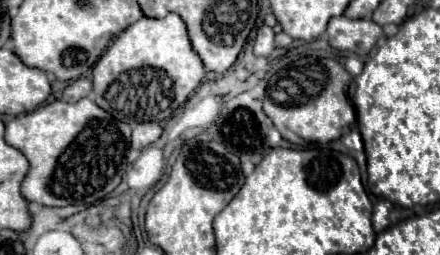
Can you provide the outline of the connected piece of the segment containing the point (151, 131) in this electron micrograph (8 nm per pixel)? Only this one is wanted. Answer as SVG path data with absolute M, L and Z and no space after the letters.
M150 122L150 124L138 124L132 130L132 142L130 142L130 146L134 150L142 150L142 148L154 144L160 138L160 134L162 134L160 124L154 124L154 122Z

